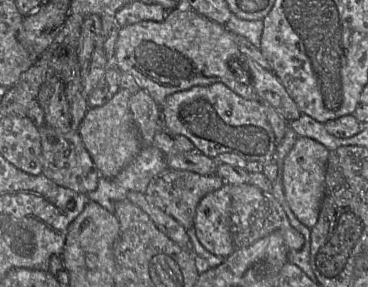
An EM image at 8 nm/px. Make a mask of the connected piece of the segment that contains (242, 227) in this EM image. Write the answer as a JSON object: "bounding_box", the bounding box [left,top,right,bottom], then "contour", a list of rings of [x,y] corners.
{"bounding_box":[229,184,305,253],"contour":[[[250,184],[230,185],[229,191],[231,196],[230,226],[235,248],[248,247],[272,232],[279,231],[289,253],[302,249],[305,242],[303,235],[291,226],[283,207],[270,192]]]}

